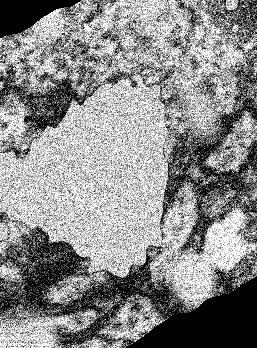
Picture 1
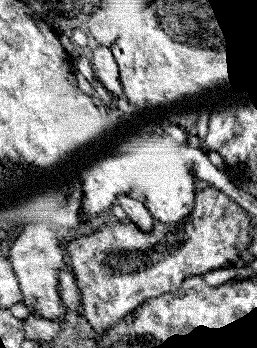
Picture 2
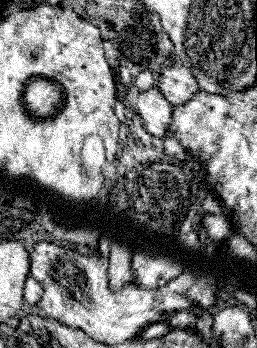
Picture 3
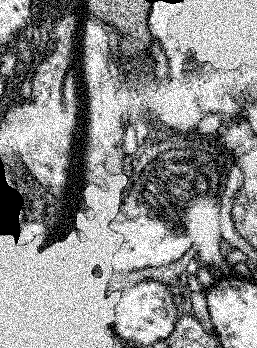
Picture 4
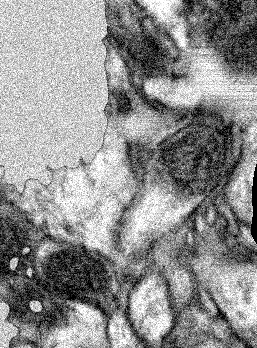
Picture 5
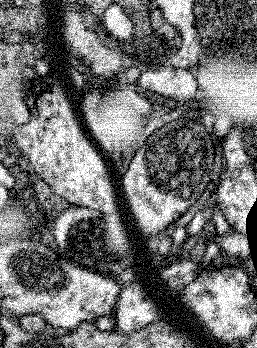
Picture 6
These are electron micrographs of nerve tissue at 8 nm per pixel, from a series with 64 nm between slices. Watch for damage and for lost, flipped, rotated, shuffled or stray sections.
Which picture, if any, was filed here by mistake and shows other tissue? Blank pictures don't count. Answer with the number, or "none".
1

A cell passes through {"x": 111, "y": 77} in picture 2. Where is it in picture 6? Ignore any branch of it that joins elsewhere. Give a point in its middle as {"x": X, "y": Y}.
{"x": 170, "y": 84}

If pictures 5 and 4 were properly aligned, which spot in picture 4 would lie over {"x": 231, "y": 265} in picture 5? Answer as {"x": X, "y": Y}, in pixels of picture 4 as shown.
{"x": 234, "y": 287}

